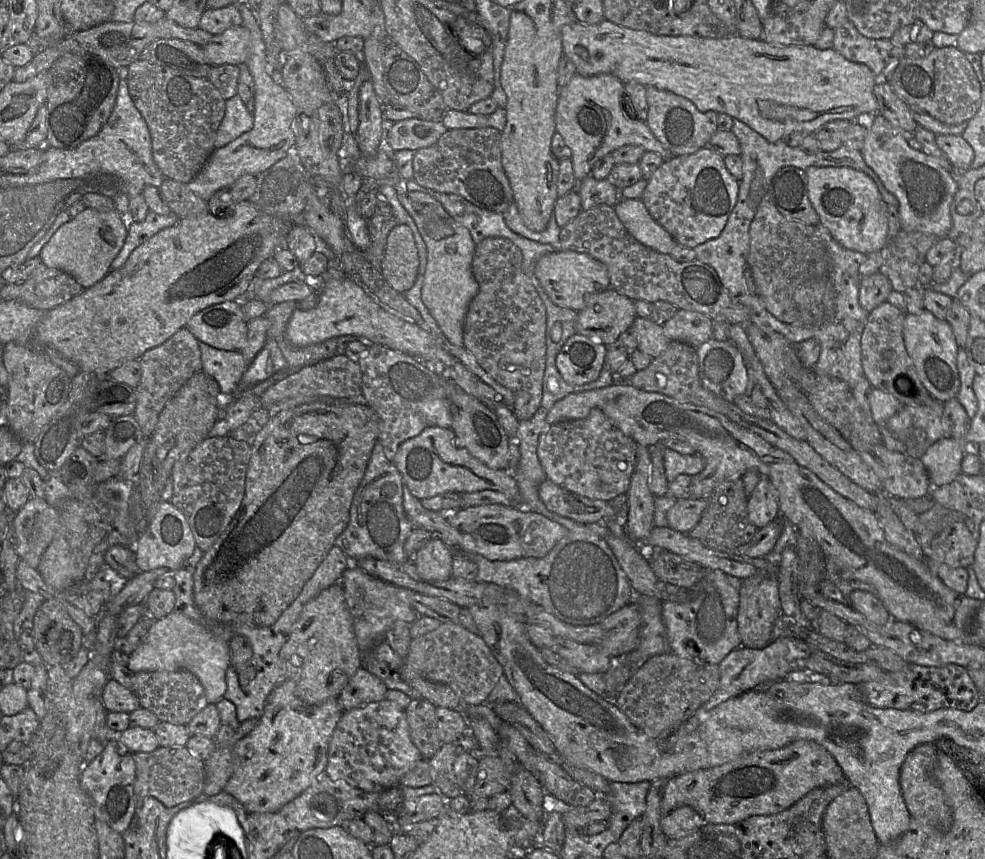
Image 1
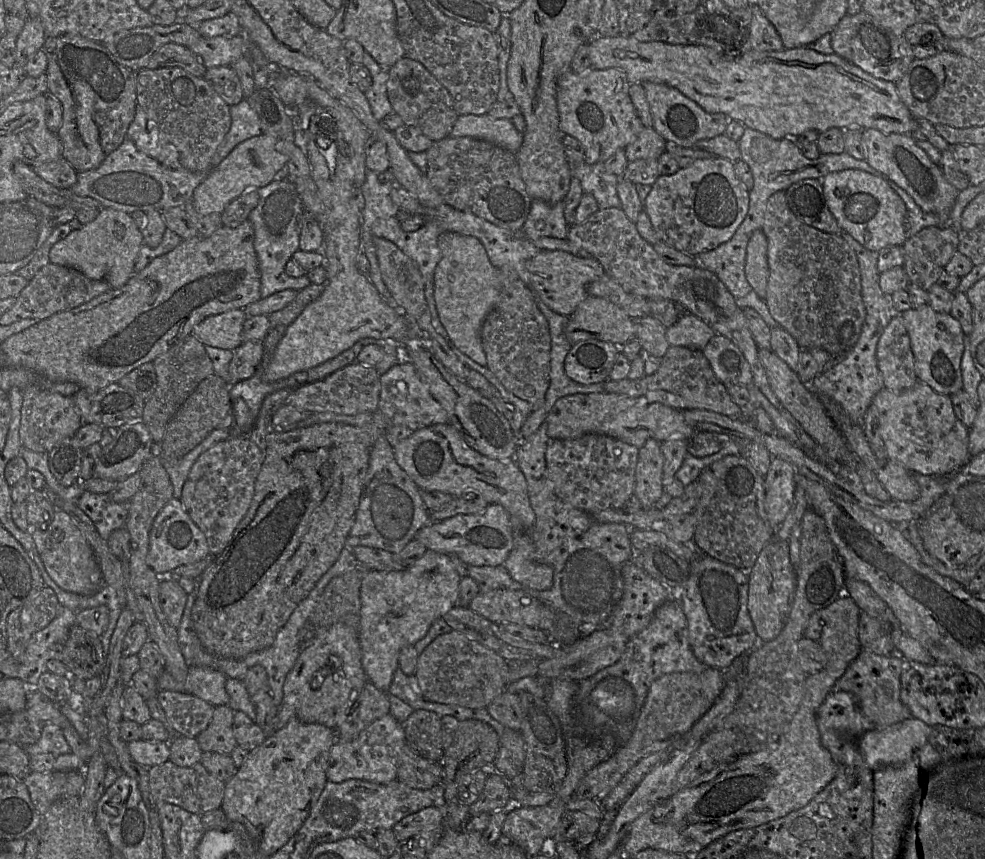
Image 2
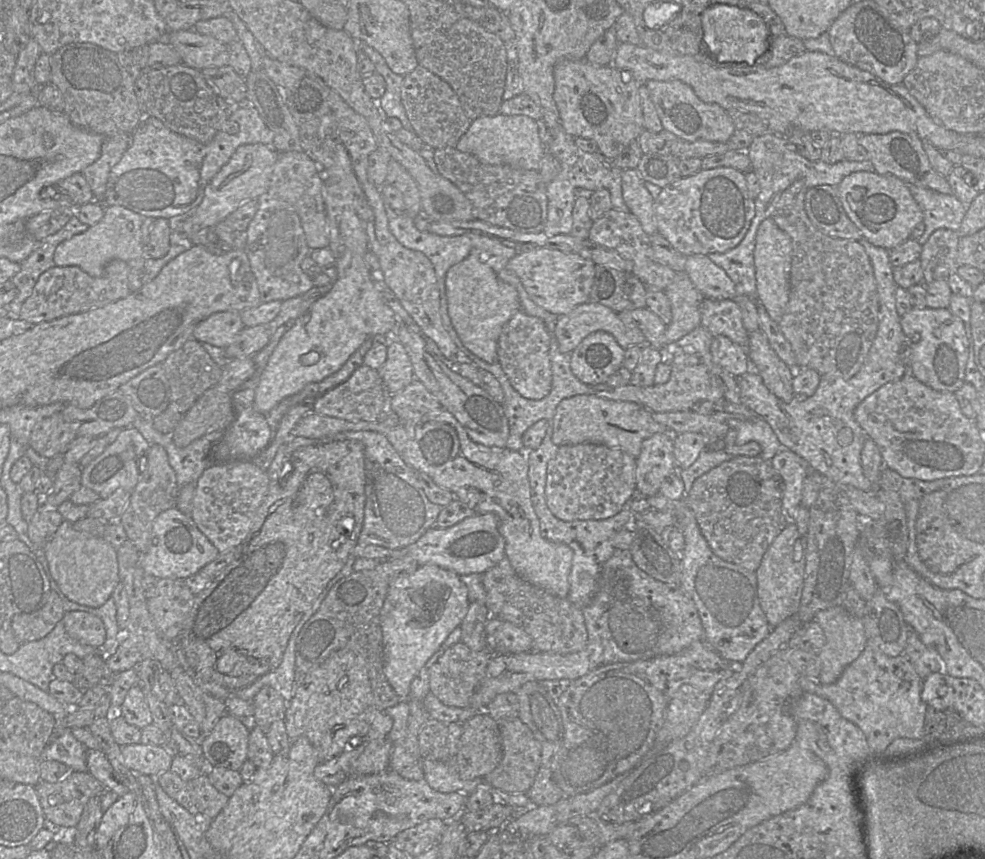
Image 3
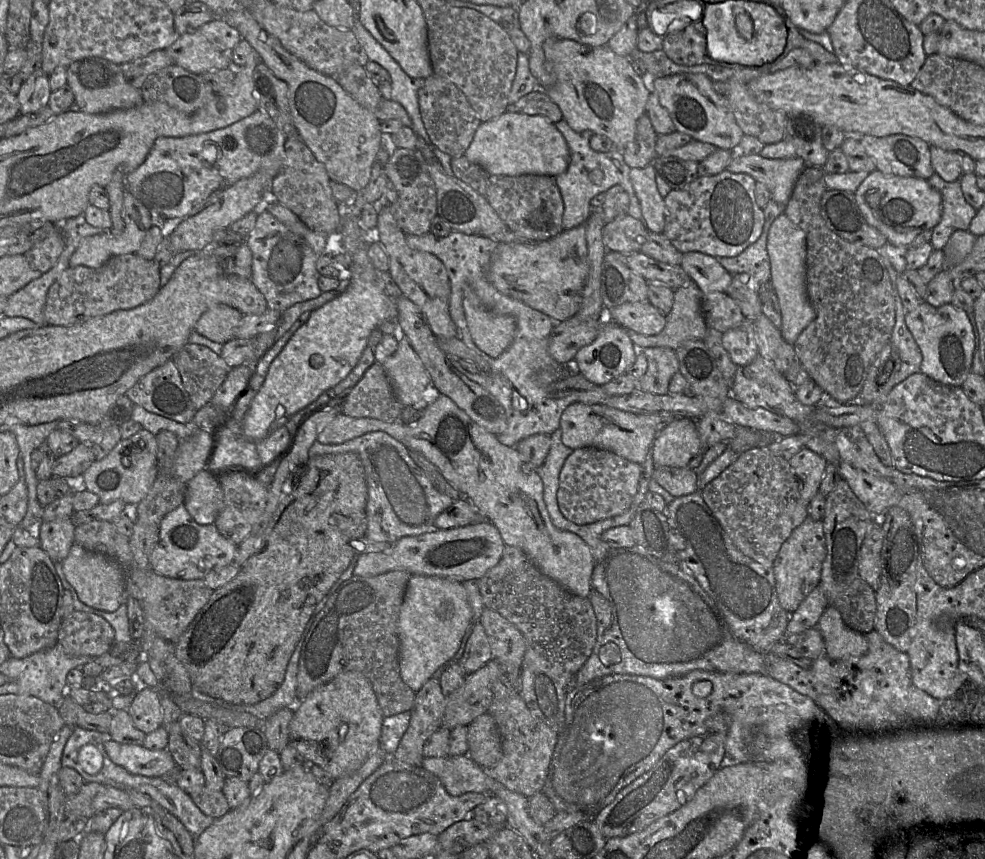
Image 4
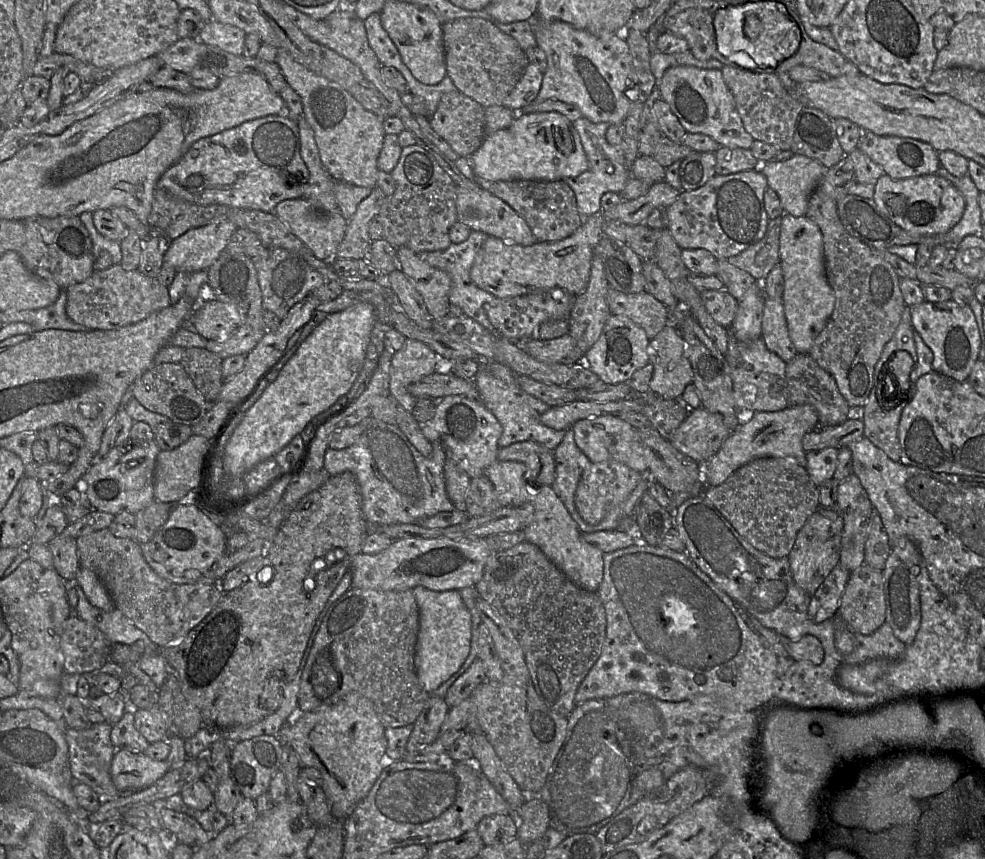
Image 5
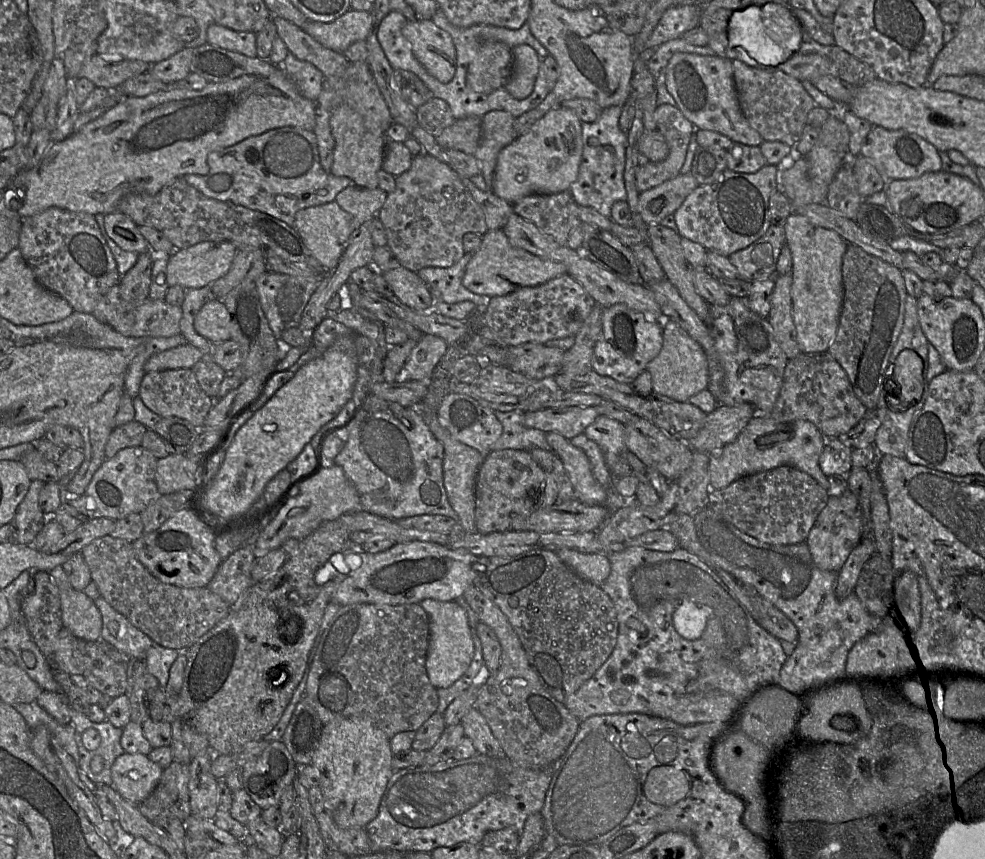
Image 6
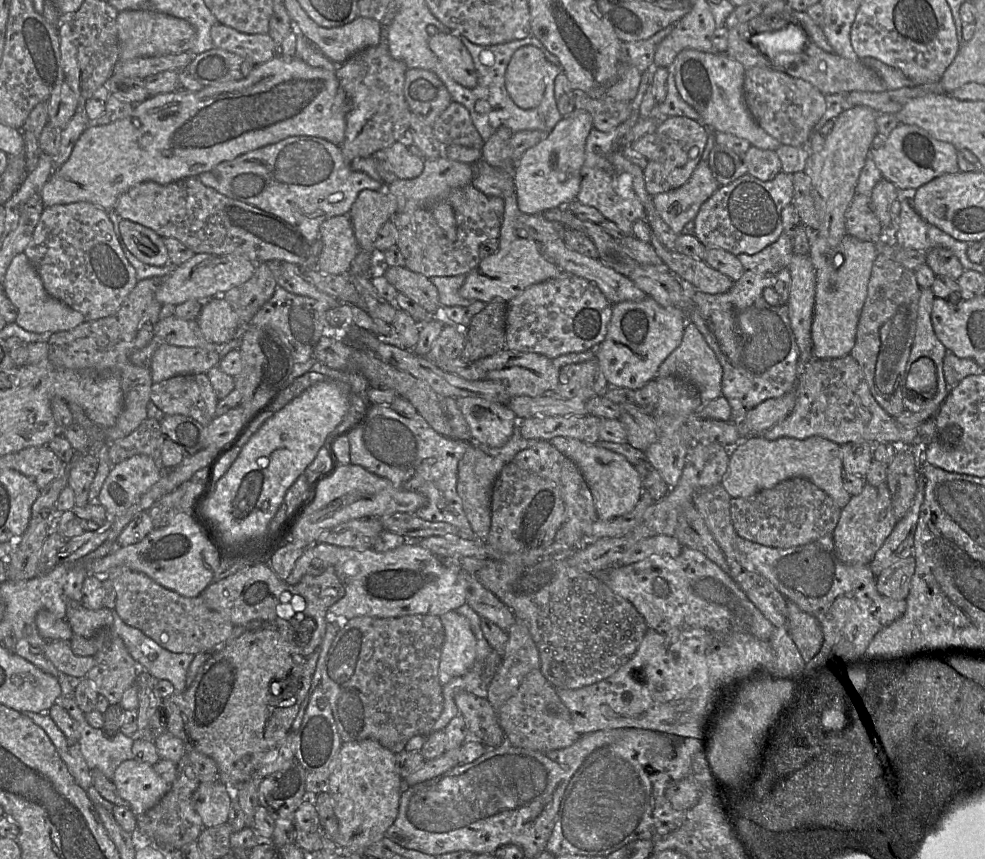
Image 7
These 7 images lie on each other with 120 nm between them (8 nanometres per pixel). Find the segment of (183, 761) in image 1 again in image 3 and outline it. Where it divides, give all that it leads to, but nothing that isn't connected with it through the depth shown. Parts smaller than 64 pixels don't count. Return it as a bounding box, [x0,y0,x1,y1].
[155,770,229,818]

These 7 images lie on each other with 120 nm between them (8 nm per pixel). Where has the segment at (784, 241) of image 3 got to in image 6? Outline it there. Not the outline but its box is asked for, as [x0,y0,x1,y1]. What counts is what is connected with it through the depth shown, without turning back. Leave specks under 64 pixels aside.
[783,212,849,354]

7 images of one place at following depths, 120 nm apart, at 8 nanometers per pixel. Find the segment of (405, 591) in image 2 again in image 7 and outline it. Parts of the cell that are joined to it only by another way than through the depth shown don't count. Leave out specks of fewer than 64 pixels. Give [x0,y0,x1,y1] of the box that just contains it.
[439,611,476,685]

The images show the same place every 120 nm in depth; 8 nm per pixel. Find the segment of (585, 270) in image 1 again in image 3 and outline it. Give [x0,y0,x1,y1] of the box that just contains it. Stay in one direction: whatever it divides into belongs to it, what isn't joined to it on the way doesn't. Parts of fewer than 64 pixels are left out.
[507,247,596,316]

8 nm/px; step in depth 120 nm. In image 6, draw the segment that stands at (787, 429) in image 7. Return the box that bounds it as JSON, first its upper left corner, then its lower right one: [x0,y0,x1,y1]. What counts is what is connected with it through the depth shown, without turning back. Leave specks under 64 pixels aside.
[770,353,870,439]

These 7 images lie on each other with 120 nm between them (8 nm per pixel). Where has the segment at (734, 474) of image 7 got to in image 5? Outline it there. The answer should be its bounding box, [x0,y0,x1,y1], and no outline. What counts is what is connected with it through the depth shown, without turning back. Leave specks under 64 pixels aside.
[702,404,820,486]

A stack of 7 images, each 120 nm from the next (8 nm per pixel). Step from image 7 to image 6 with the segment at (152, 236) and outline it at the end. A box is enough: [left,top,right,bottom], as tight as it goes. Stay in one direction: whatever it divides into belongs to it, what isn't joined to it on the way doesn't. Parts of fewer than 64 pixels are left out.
[103,211,150,254]

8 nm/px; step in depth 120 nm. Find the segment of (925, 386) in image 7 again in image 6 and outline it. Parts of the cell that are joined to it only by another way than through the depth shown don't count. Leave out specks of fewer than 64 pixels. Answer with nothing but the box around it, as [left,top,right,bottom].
[893,350,924,401]

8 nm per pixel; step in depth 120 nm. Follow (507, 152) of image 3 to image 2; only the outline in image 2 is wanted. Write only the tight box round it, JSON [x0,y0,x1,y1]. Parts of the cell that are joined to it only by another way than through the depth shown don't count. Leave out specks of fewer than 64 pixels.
[450,114,523,153]

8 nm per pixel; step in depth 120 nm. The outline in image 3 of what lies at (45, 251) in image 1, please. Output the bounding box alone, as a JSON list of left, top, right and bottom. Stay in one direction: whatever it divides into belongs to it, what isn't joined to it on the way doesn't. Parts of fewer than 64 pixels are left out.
[54,205,146,292]

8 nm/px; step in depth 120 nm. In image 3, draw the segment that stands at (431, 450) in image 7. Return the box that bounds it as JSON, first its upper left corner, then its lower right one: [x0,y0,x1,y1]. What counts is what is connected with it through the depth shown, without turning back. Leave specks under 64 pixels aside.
[291,430,443,550]

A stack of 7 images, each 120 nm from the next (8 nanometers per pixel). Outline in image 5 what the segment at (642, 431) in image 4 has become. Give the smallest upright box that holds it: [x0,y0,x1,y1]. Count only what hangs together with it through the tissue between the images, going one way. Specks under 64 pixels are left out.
[572,414,647,473]

